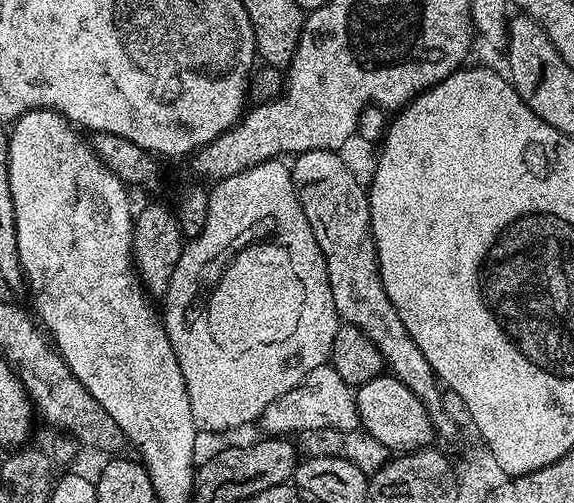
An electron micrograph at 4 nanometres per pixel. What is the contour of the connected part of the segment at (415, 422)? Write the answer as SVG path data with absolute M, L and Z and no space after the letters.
M380 374L369 382L358 385L354 389L355 405L362 431L369 433L381 446L387 448L388 453L402 454L415 452L419 448L432 447L437 433L421 398L405 386L397 377L390 374Z

